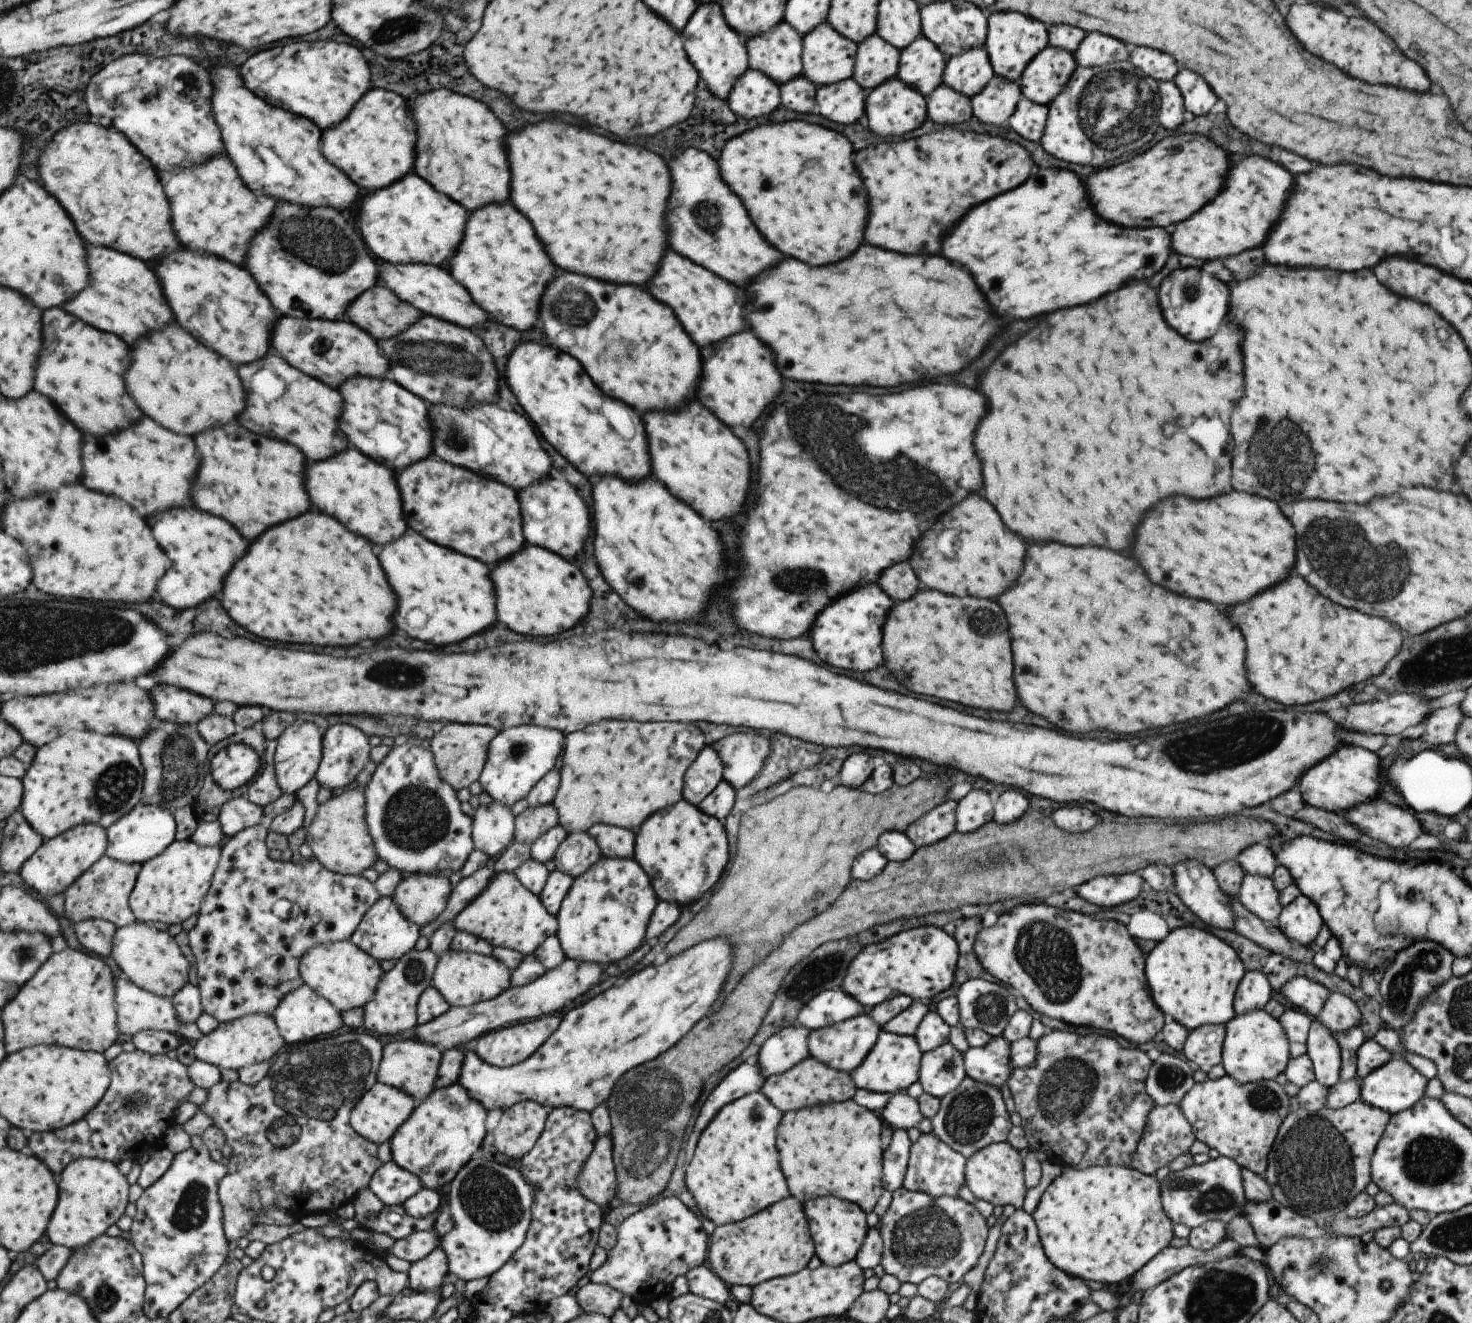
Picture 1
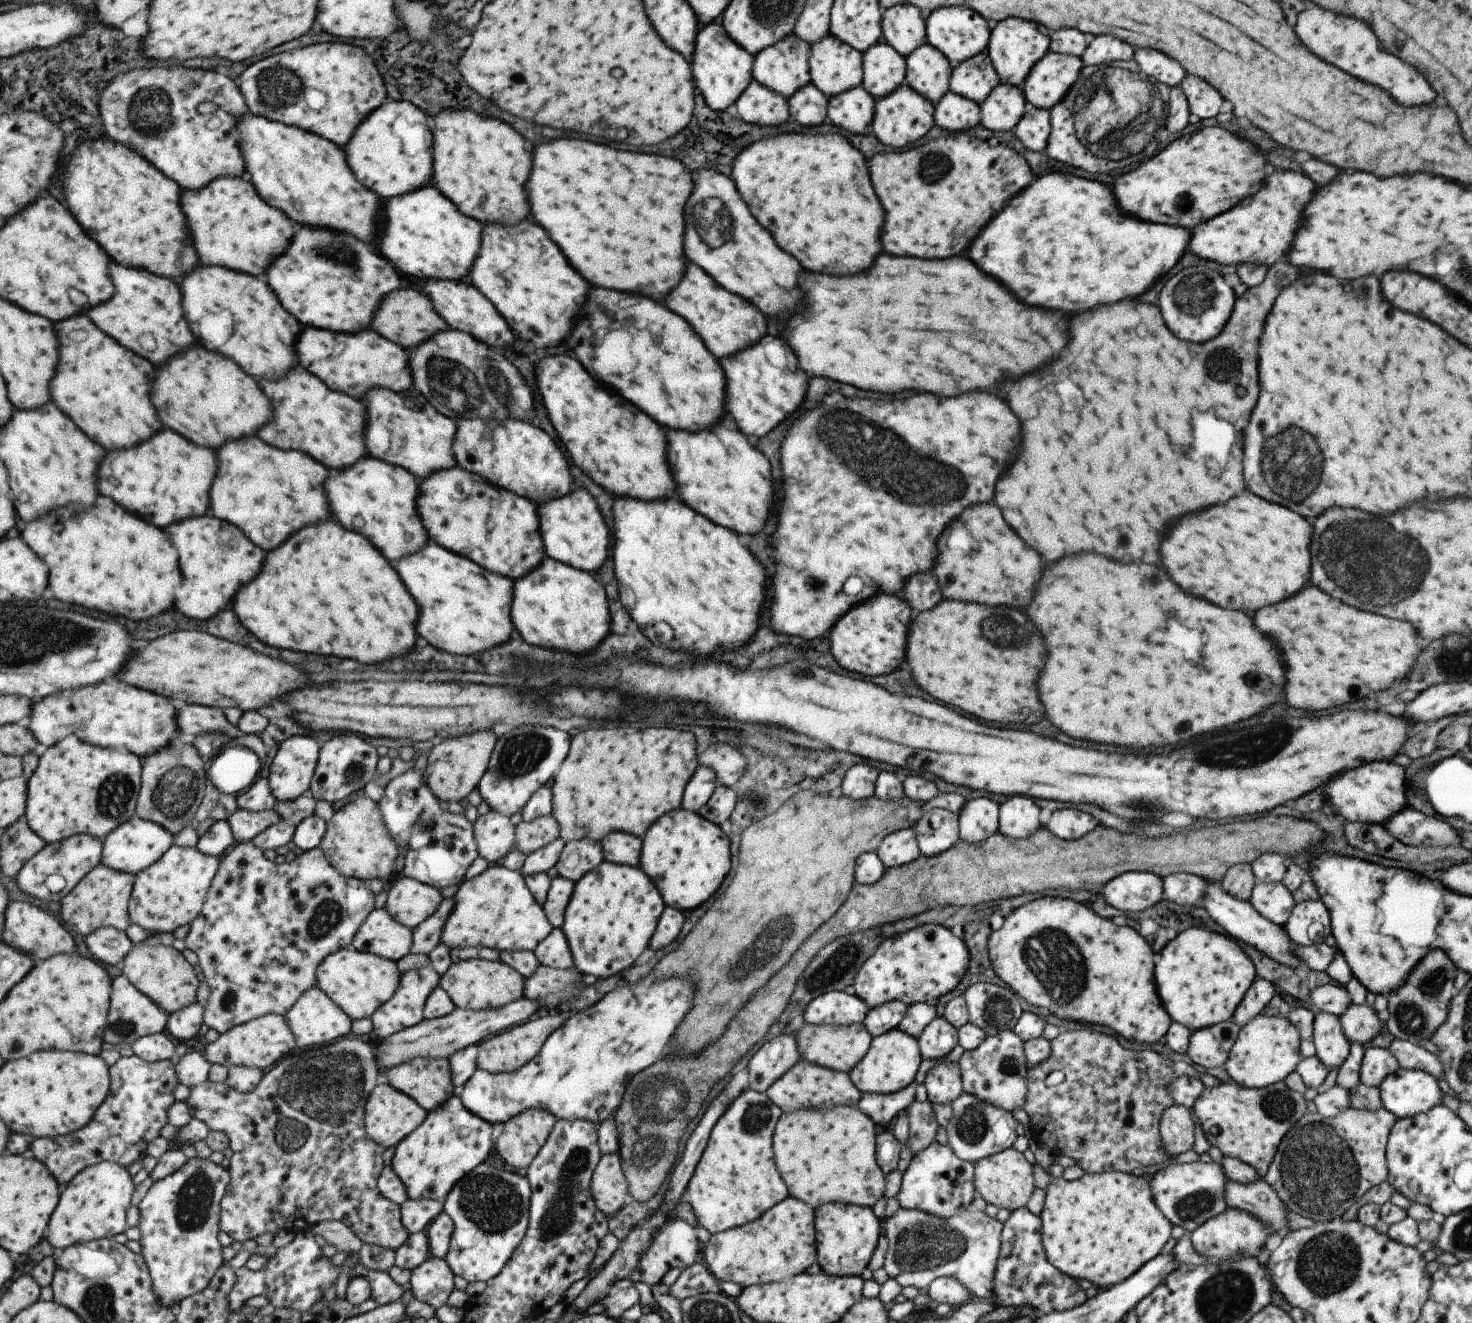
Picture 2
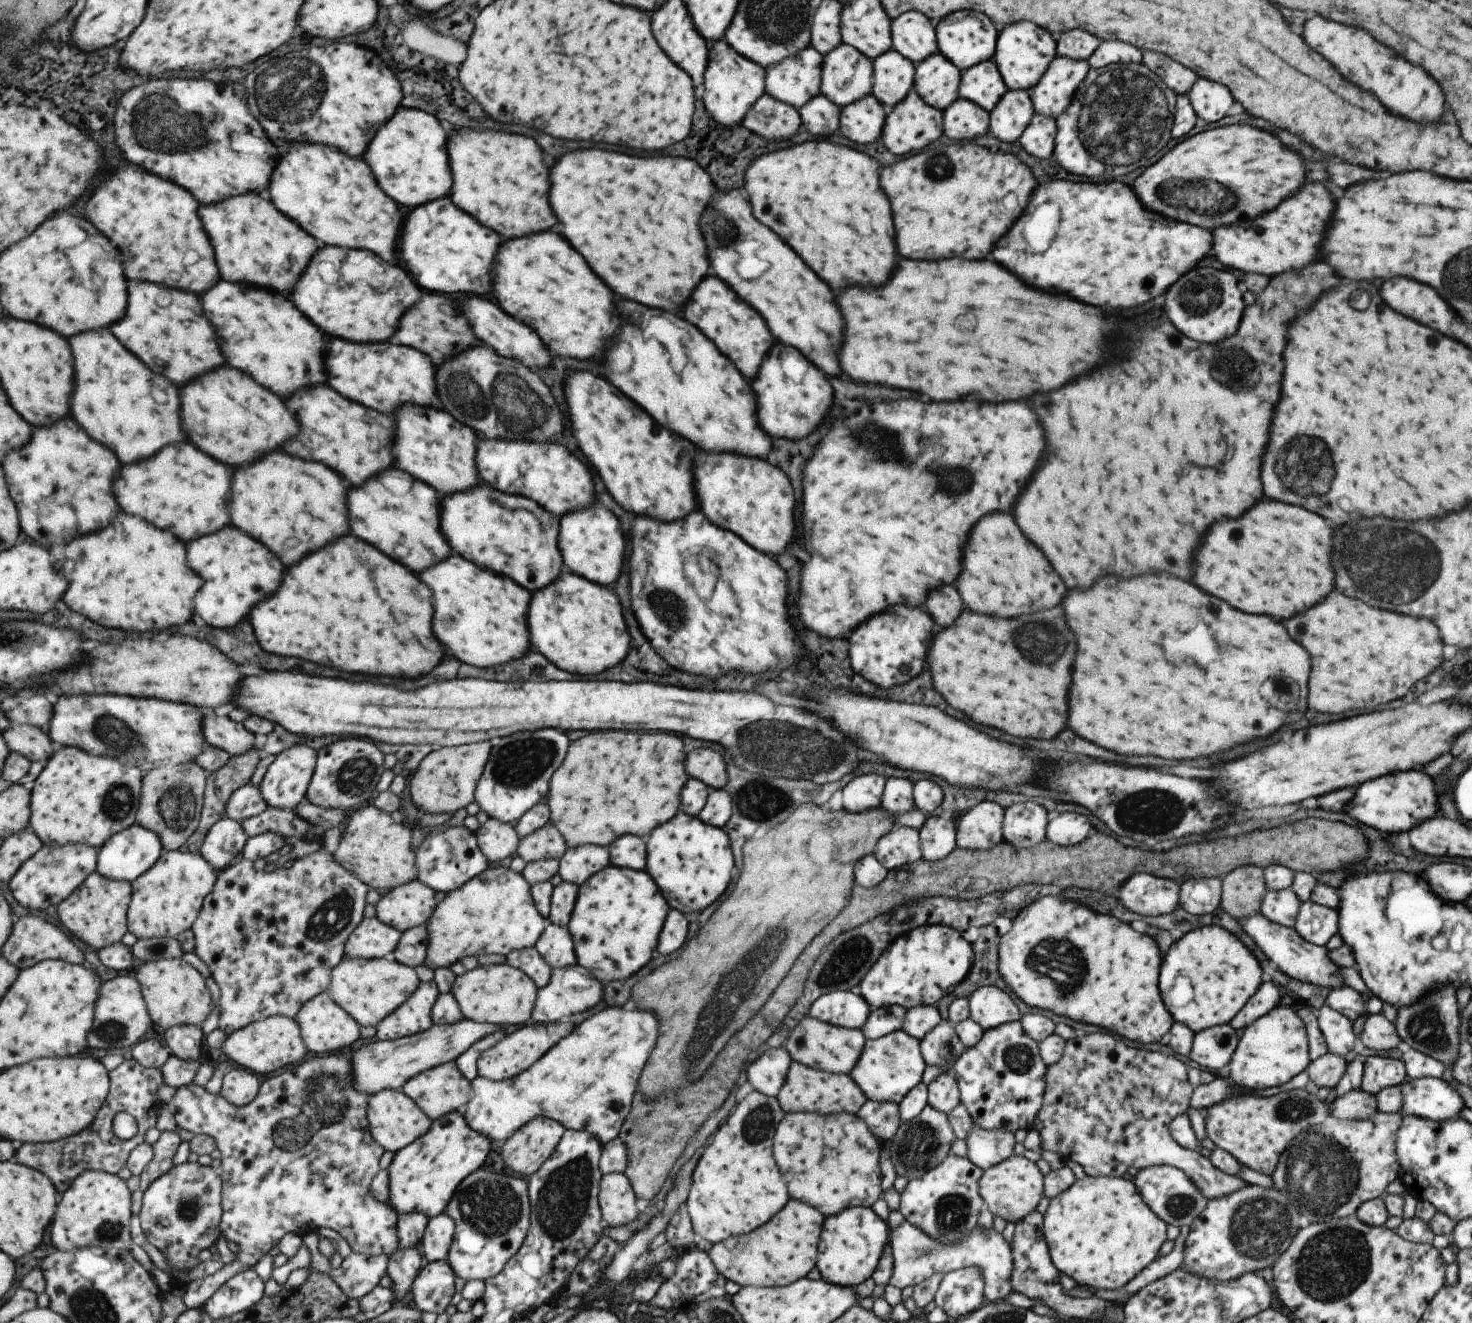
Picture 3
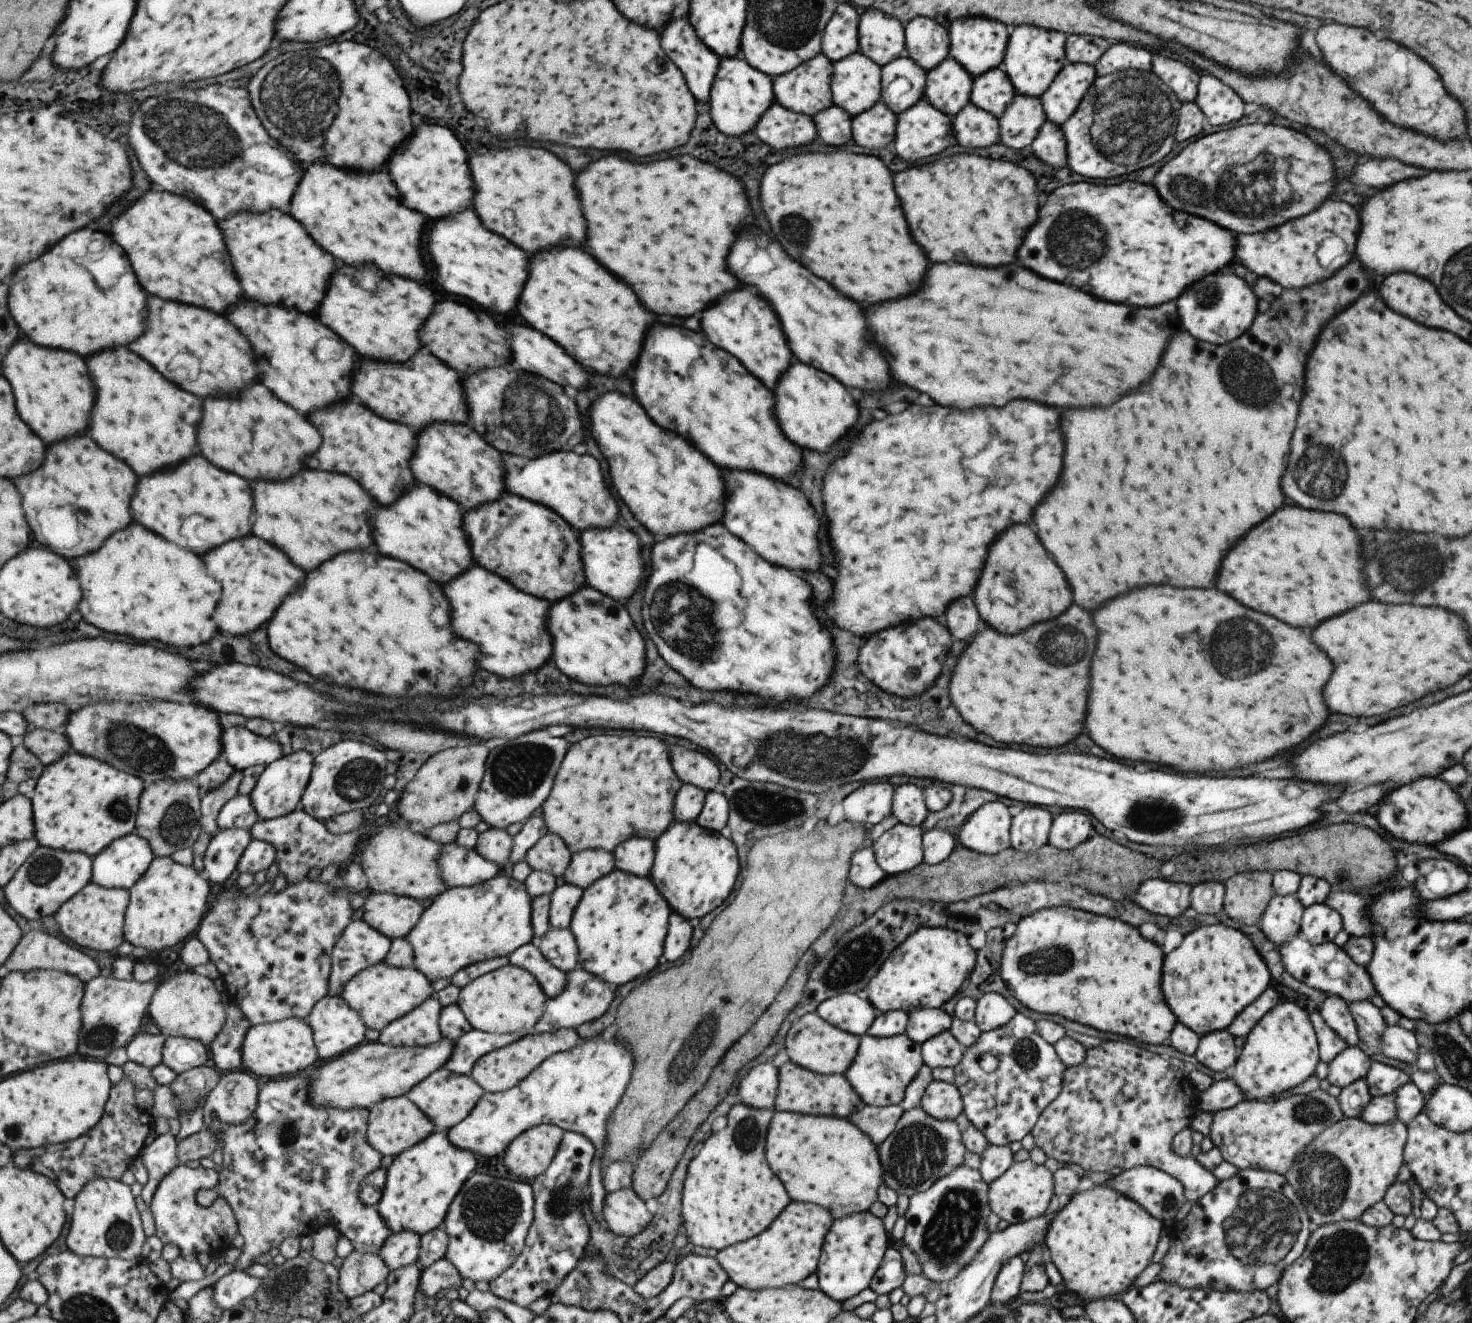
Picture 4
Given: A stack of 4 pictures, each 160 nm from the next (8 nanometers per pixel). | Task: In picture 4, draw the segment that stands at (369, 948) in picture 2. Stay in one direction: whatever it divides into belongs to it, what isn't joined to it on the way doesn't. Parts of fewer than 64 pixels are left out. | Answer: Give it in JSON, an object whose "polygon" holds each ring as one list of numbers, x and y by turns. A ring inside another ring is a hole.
{"polygon":[[365,920,353,921,337,941,332,954,332,976,329,979,328,996,341,997,348,982,351,982,362,970,385,962,392,949,393,940,378,931]]}

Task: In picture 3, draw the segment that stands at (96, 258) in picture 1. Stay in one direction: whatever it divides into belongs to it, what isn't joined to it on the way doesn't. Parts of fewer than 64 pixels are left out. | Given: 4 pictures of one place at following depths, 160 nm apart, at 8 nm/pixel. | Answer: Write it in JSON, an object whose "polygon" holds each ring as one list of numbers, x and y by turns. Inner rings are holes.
{"polygon":[[129,282,129,312,127,318,117,322,113,334,133,350,153,370,165,374,179,386,203,376,205,372,225,364,223,352,219,354,217,330,203,312,199,296,183,290,173,290,147,282]]}

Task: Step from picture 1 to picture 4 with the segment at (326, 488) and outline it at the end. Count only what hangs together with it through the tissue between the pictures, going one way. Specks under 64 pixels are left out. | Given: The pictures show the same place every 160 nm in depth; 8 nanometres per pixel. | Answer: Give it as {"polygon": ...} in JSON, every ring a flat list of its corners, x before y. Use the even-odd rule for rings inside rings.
{"polygon":[[425,484,411,488,397,504,379,508,373,516,375,538,381,554,405,560,441,584,451,582,471,568,471,552,461,530,461,522,463,510,451,498,439,498,439,492]]}

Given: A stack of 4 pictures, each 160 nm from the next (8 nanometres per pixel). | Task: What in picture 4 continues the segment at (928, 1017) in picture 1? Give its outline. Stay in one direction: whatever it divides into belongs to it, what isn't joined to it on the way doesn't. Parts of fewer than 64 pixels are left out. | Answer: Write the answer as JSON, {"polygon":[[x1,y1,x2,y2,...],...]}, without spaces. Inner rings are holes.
{"polygon":[[943,1031,920,1044,920,1055,923,1065,929,1068,955,1068,962,1058,964,1047,949,1032]]}

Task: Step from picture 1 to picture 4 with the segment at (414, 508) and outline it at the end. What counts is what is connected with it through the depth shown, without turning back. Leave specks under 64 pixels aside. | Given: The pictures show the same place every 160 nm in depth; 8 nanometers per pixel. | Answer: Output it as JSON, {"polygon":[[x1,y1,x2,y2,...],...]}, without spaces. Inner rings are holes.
{"polygon":[[505,494,505,498,499,498,497,502,469,510,465,514,465,534,469,534,469,542,473,542,475,562,493,574,501,574,501,578,509,578,509,582,513,582,513,586,517,586,521,592,533,594,547,602,555,602,572,595,586,584,577,532,571,532,569,524,565,524,555,512,545,506]]}

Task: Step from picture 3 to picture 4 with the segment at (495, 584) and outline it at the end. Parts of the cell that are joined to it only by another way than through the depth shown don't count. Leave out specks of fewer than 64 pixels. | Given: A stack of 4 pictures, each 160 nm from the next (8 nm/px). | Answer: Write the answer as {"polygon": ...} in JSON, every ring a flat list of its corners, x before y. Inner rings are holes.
{"polygon":[[477,566,455,578,445,592,453,600,453,632,479,644,483,670,501,678,515,678,537,670,551,656,551,638,545,630,549,604,545,600,523,594,497,574]]}

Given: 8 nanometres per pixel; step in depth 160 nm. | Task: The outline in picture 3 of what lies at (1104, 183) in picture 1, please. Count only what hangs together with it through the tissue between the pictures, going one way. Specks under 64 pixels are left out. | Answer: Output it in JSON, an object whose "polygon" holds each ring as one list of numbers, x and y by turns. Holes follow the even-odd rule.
{"polygon":[[1237,124,1237,126,1219,126,1185,137,1175,148,1171,148,1161,160,1149,166,1141,176,1133,182,1133,192,1141,200,1141,204,1157,214,1163,214,1173,220,1189,222,1201,228,1217,228,1217,226,1247,226,1259,214,1273,210,1277,202,1283,202,1289,194,1293,194,1305,184,1303,164,1299,154,1281,146,1279,140,1259,128]]}

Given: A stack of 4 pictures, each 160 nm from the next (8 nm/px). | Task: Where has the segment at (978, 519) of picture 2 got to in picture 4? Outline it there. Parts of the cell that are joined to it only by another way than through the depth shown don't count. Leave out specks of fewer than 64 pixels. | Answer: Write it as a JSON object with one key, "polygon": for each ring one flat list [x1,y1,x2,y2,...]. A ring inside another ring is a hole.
{"polygon":[[1011,526,989,548,983,574,973,592,979,616,1001,634,1017,634,1043,620,1056,618,1071,603,1071,590,1037,536,1027,526],[1023,576,1023,586,1019,582],[1039,578,1039,582,1037,582]]}

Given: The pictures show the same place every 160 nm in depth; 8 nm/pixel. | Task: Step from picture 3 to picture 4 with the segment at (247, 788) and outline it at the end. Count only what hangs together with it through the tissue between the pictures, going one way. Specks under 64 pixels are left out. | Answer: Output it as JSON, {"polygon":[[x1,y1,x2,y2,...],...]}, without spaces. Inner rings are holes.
{"polygon":[[237,795,232,798,222,809,218,816,220,830,249,829,260,820,256,808,253,806,250,795]]}

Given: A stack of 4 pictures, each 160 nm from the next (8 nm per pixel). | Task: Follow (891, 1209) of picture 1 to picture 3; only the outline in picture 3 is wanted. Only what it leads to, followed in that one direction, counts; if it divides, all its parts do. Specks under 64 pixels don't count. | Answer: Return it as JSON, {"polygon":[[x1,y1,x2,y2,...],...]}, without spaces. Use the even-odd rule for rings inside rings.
{"polygon":[[898,1210,889,1212,886,1223,889,1226,888,1243,892,1252,892,1273,889,1285,896,1286,900,1290,905,1287,913,1288,922,1280,929,1278,934,1272,939,1271,945,1274,961,1267,974,1266,982,1274,984,1282,982,1291,985,1302,1003,1301,1013,1291,1010,1283,1011,1249,1001,1234,997,1234,993,1229,983,1234,975,1228,968,1235,963,1235,956,1243,944,1245,905,1221]]}

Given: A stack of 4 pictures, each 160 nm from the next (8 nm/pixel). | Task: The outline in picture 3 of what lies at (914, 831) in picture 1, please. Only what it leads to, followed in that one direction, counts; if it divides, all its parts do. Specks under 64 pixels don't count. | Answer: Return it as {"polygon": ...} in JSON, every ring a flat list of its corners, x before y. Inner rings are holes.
{"polygon":[[928,814,918,828,918,839,923,859,941,860,956,847,956,825,945,817]]}

